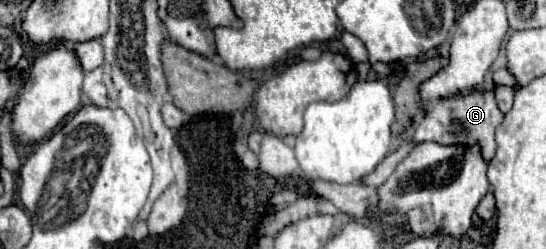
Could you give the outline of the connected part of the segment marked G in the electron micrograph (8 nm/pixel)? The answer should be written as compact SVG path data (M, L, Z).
M473 89L455 97L443 97L433 101L429 109L425 109L425 117L421 117L421 121L415 121L405 135L415 135L415 137L409 137L409 141L413 143L435 141L439 145L465 145L465 147L479 145L483 159L489 163L495 153L493 133L501 121L503 121L503 113L495 105L493 91Z

